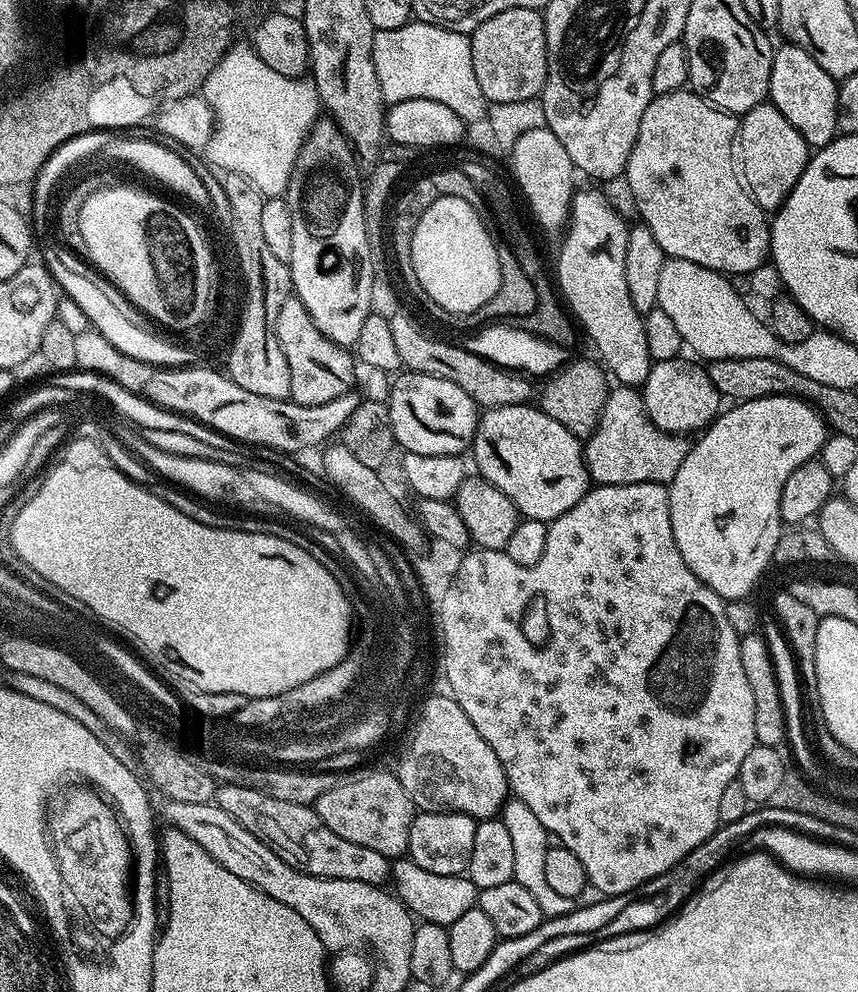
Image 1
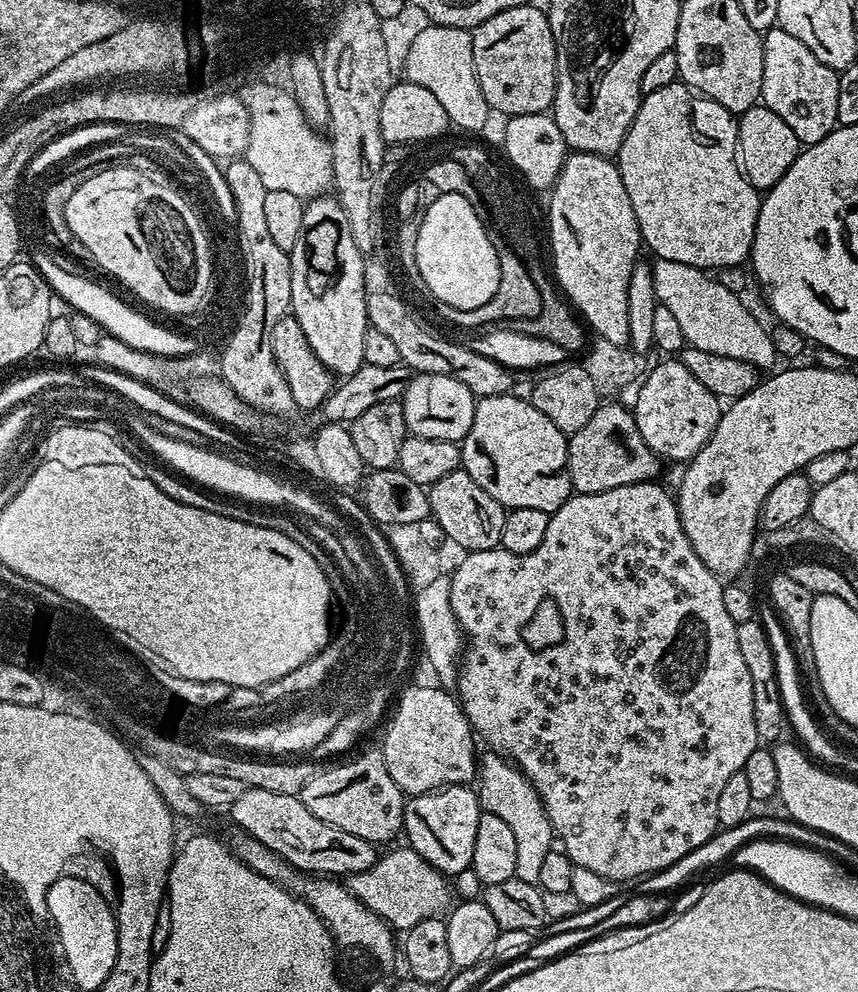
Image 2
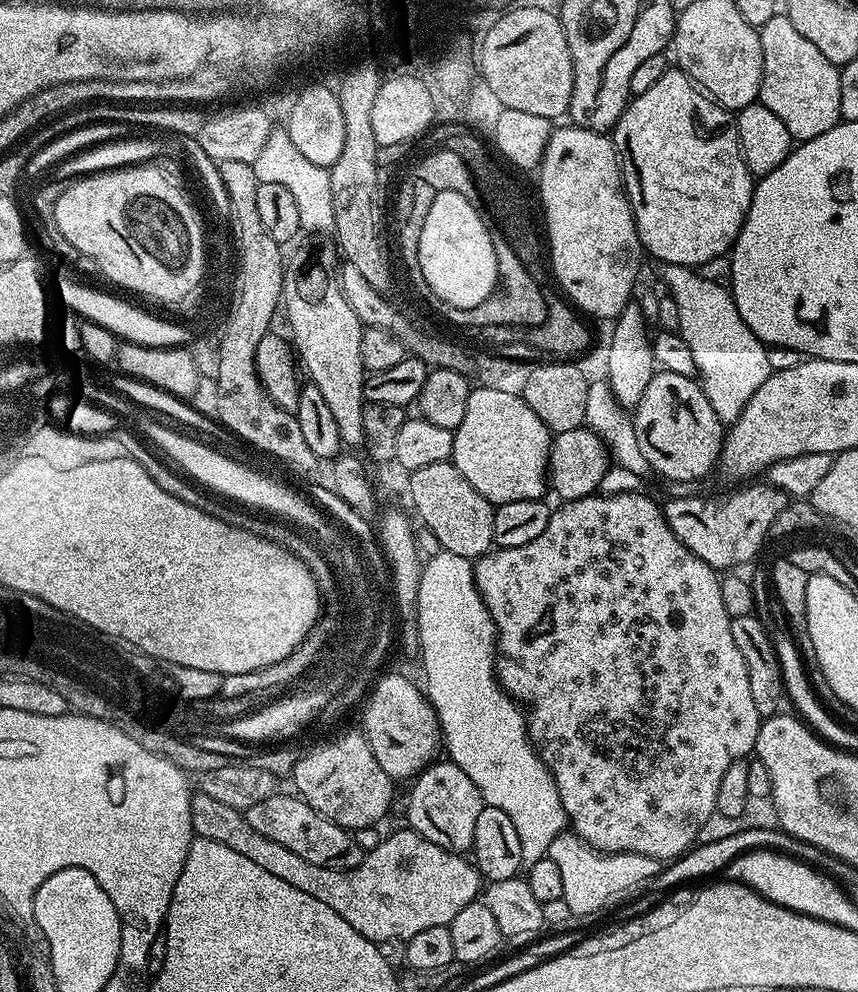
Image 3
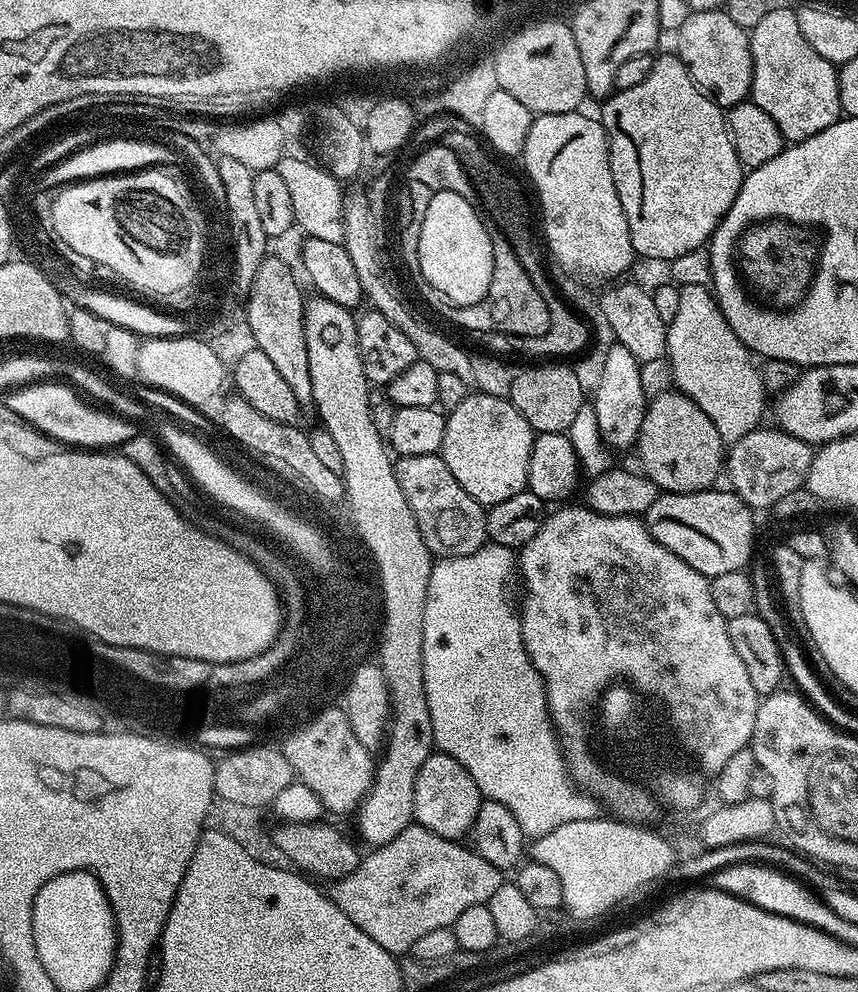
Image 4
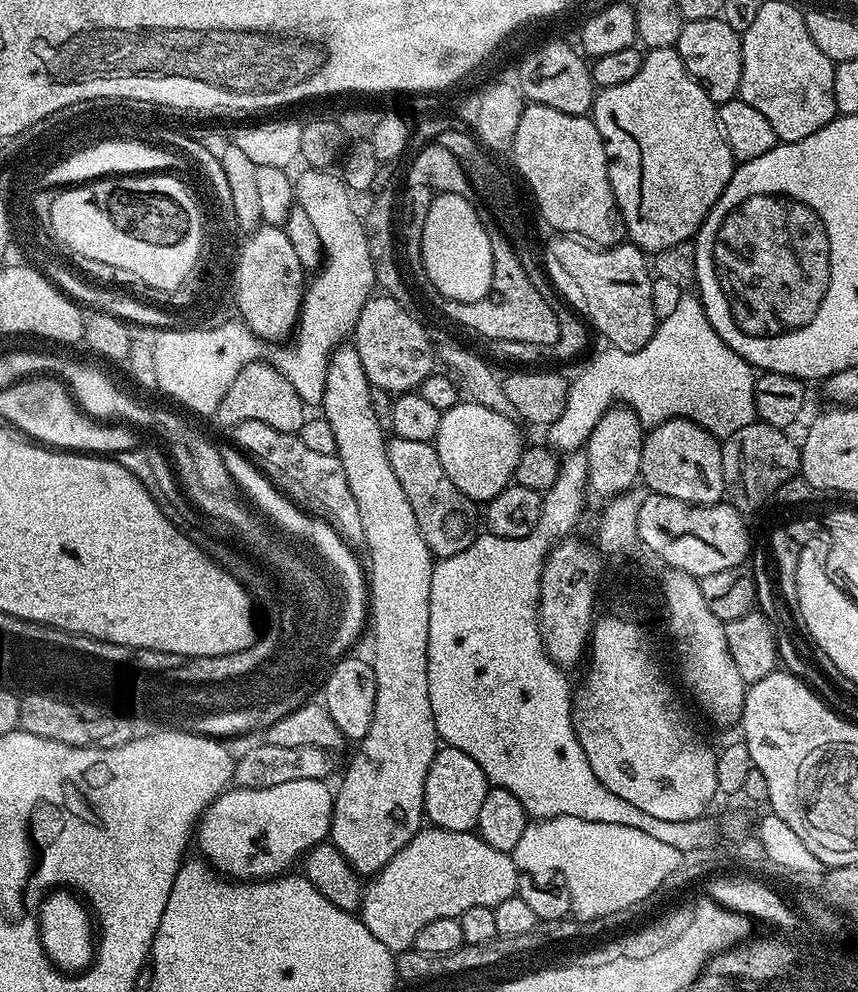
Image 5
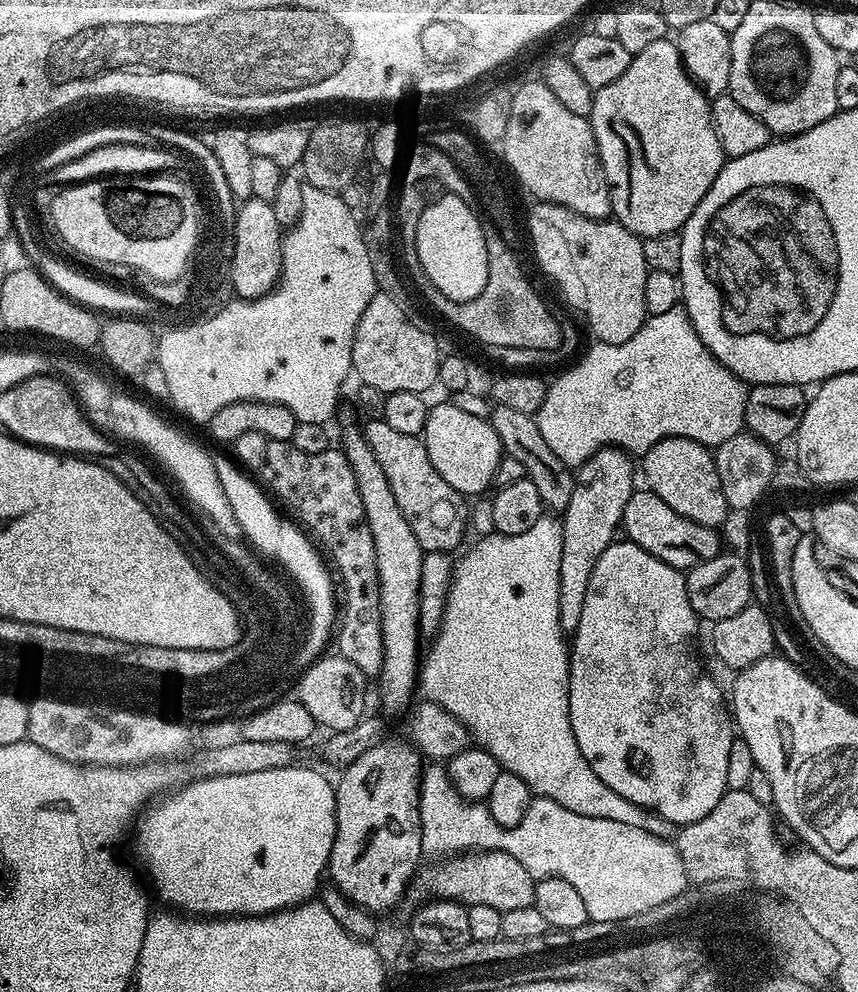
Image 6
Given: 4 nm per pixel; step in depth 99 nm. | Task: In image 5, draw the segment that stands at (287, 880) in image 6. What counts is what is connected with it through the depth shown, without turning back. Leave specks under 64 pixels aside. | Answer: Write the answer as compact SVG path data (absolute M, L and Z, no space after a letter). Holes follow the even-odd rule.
M324 780L292 781L269 788L229 787L220 793L198 821L194 832L194 844L200 847L199 855L215 871L237 882L267 880L283 876L292 863L316 844L325 843L332 827L333 789Z

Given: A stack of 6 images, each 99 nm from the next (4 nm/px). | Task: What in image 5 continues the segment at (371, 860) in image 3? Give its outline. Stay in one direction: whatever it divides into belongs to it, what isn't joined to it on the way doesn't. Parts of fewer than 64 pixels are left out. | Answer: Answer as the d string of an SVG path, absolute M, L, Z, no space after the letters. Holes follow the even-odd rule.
M424 826L421 827L418 834L414 834L414 838L410 838L410 842L406 842L406 846L402 846L402 850L398 850L398 854L394 854L394 858L390 858L390 862L386 862L386 866L382 866L380 872L377 872L375 876L367 881L360 898L358 915L360 921L366 926L366 930L370 930L370 934L374 934L374 938L378 938L378 942L382 942L382 946L386 946L392 953L397 954L411 949L415 945L418 934L422 929L430 926L430 922L436 921L437 918L459 918L463 912L470 910L470 906L496 908L498 902L506 902L506 898L516 895L520 874L521 871L517 868L515 859L509 853L502 850L494 850L494 846L486 846L486 842L475 831L455 832L454 830L442 830L441 828Z

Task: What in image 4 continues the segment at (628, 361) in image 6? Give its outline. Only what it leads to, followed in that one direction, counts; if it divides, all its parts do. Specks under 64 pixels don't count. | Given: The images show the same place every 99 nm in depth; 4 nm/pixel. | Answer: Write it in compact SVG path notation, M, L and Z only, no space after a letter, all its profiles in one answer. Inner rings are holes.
M683 286L678 294L678 314L674 314L674 322L670 322L668 329L667 363L672 363L672 380L679 391L685 392L714 422L718 434L723 438L725 445L731 446L738 442L738 438L746 438L756 428L761 427L760 420L766 416L766 404L764 408L764 396L766 389L764 380L760 377L760 369L754 363L753 353L749 352L746 345L730 330L730 322L722 314L720 304L715 295L705 286Z

